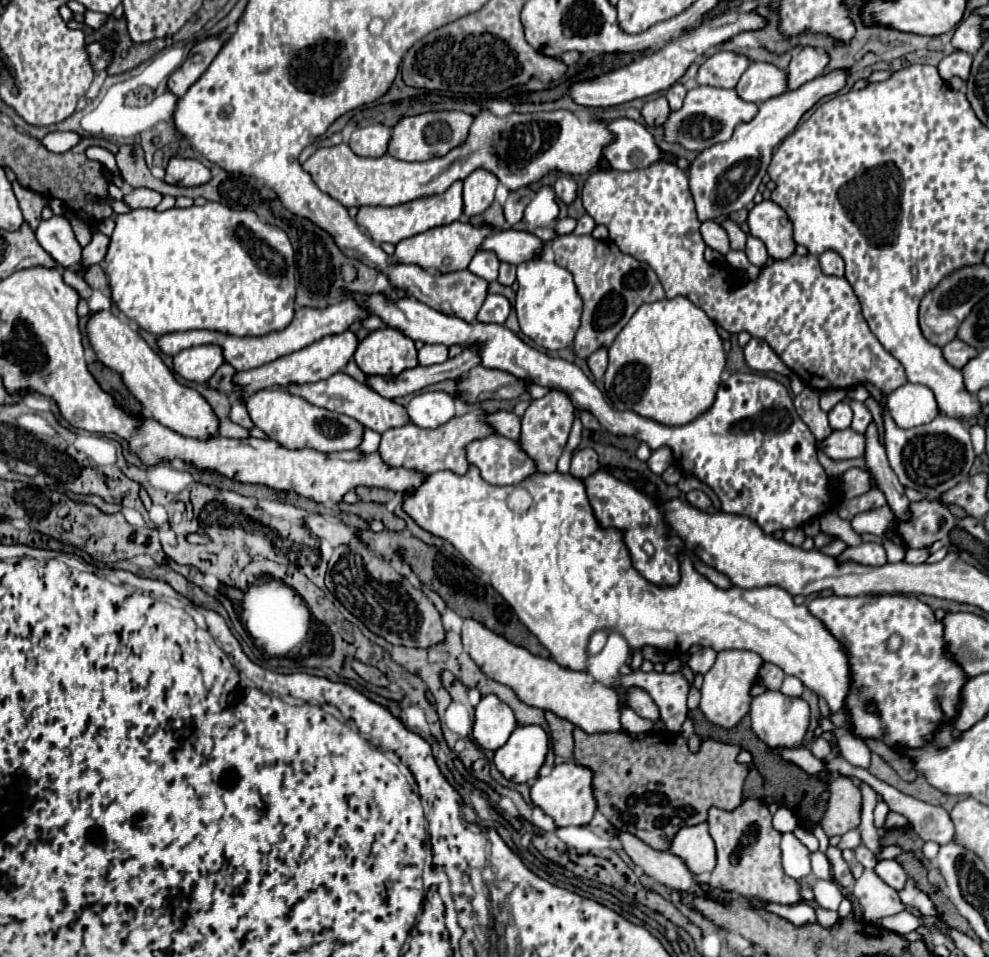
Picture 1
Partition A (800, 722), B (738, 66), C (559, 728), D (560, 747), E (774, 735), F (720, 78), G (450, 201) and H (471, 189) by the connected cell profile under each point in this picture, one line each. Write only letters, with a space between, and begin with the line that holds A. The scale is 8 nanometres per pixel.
A E
B F
C D
G
H

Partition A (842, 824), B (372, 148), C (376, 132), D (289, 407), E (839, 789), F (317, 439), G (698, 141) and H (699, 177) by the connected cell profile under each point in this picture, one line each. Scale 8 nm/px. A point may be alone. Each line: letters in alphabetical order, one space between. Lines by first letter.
A E
B C
D F
G
H

